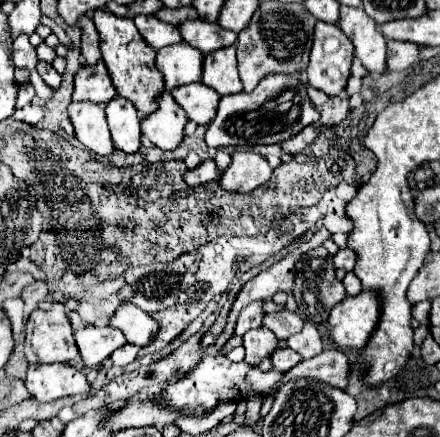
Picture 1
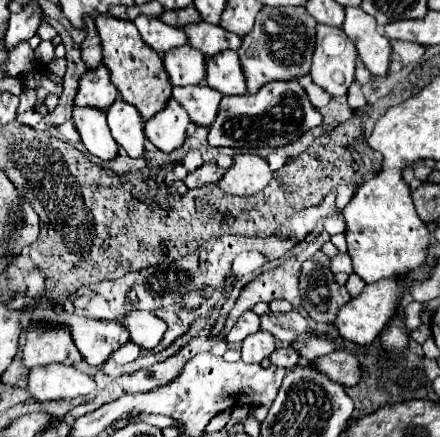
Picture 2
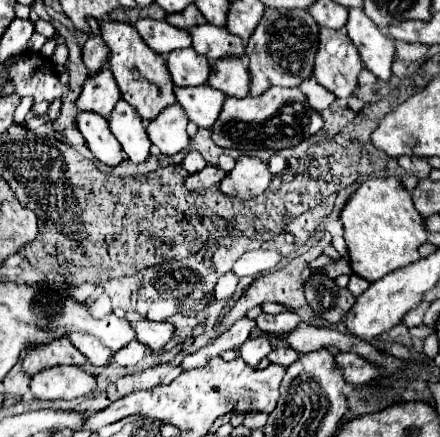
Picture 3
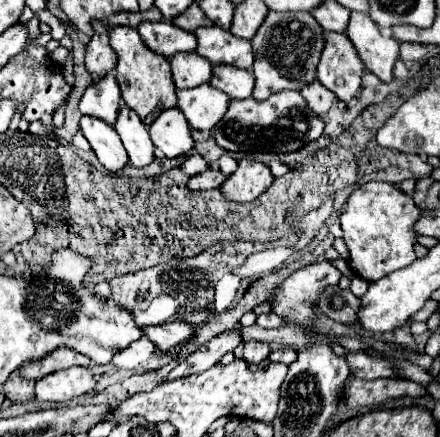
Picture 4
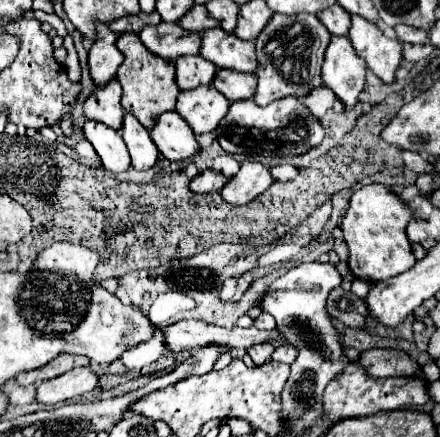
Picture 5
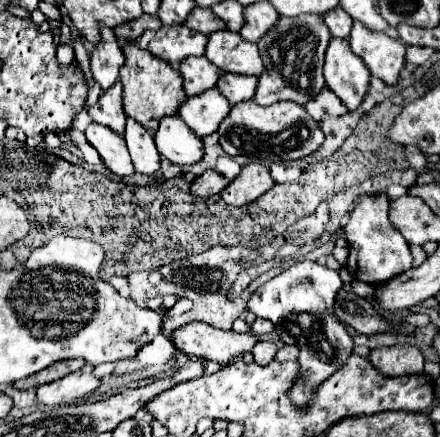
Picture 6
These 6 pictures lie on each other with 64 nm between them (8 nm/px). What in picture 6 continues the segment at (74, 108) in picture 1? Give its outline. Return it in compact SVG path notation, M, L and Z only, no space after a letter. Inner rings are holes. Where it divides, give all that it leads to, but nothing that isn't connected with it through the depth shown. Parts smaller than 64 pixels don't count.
M90 122L86 128L86 140L96 148L96 152L100 154L100 158L104 160L106 168L112 174L122 178L122 176L130 176L134 172L126 142L120 134L112 132L110 128L104 128L102 124Z

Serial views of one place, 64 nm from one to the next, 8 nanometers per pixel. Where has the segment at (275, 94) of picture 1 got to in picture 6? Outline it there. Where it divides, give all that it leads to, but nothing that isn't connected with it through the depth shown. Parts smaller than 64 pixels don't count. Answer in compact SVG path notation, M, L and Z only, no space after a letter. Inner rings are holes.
M254 100L234 104L230 114L222 120L220 146L230 156L248 156L262 162L282 162L298 160L320 148L324 142L324 132L318 122L308 116L304 106L292 102L276 102L272 106L258 106Z

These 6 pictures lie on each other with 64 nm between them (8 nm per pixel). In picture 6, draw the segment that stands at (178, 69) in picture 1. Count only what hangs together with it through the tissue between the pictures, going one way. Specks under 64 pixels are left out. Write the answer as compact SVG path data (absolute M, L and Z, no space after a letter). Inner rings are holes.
M190 56L180 62L180 76L184 80L184 92L194 96L216 86L218 68L206 56Z

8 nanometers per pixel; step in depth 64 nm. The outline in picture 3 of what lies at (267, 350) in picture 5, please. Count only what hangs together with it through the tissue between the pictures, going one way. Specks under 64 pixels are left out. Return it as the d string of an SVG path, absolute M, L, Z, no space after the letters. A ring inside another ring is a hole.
M258 336L258 338L250 338L240 346L240 358L244 358L250 366L256 366L262 358L272 350L270 339L266 336Z

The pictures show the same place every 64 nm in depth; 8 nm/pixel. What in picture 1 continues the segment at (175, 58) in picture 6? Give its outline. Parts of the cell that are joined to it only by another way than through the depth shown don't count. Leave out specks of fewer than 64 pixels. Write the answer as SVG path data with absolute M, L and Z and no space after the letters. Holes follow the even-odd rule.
M136 16L134 18L134 24L138 28L138 32L142 34L142 38L154 48L164 48L164 46L172 46L172 44L178 44L182 42L182 36L180 36L180 30L172 24L164 24L162 20L158 20L156 16Z

